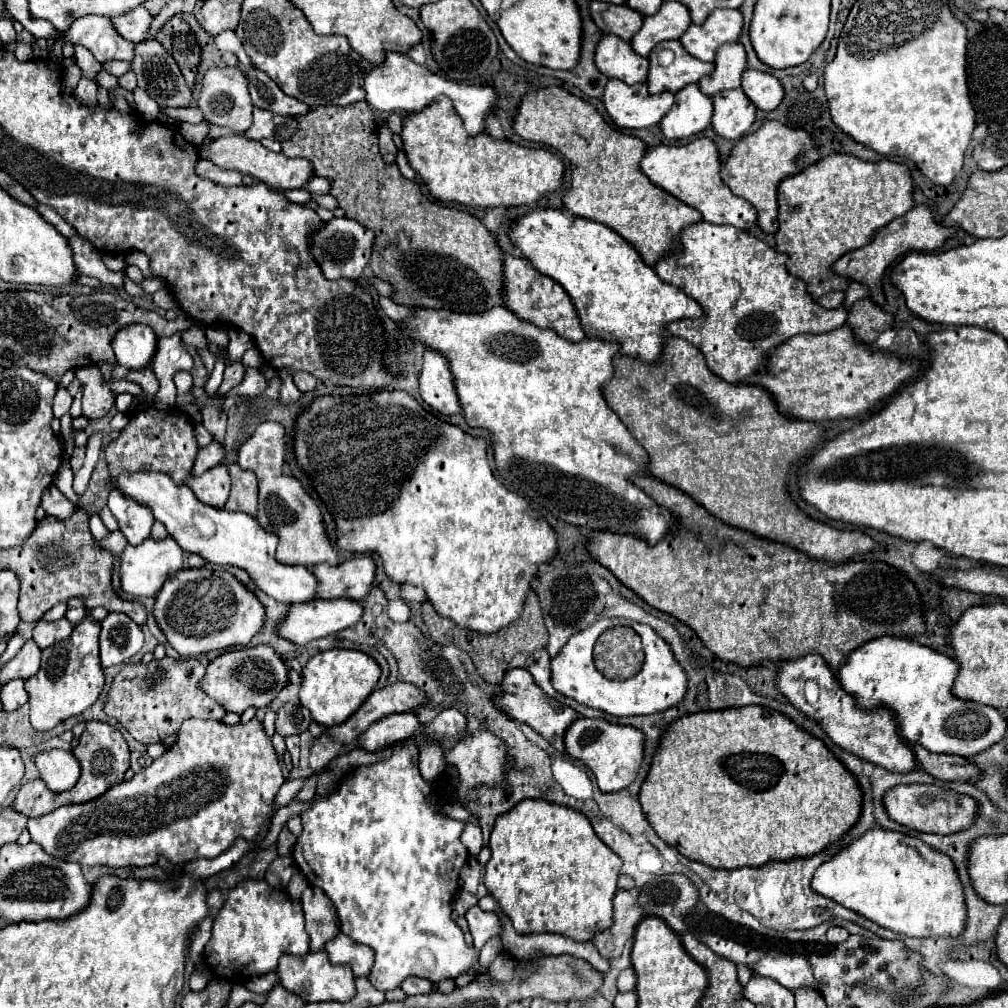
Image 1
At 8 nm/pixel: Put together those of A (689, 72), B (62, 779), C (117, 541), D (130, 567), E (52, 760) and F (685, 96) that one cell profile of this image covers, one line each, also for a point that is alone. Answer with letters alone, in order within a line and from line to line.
A
B E
C
D
F

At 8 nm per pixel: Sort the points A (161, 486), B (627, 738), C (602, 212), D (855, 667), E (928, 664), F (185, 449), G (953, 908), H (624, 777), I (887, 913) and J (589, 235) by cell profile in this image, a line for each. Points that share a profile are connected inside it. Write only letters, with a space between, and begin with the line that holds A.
A
B H
C
D E
F
G I
J

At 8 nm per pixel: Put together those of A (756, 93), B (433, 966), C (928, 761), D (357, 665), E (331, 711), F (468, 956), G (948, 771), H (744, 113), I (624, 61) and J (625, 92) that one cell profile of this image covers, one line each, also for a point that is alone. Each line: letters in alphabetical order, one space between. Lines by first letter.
A
B F
C G
D E
H
I
J

